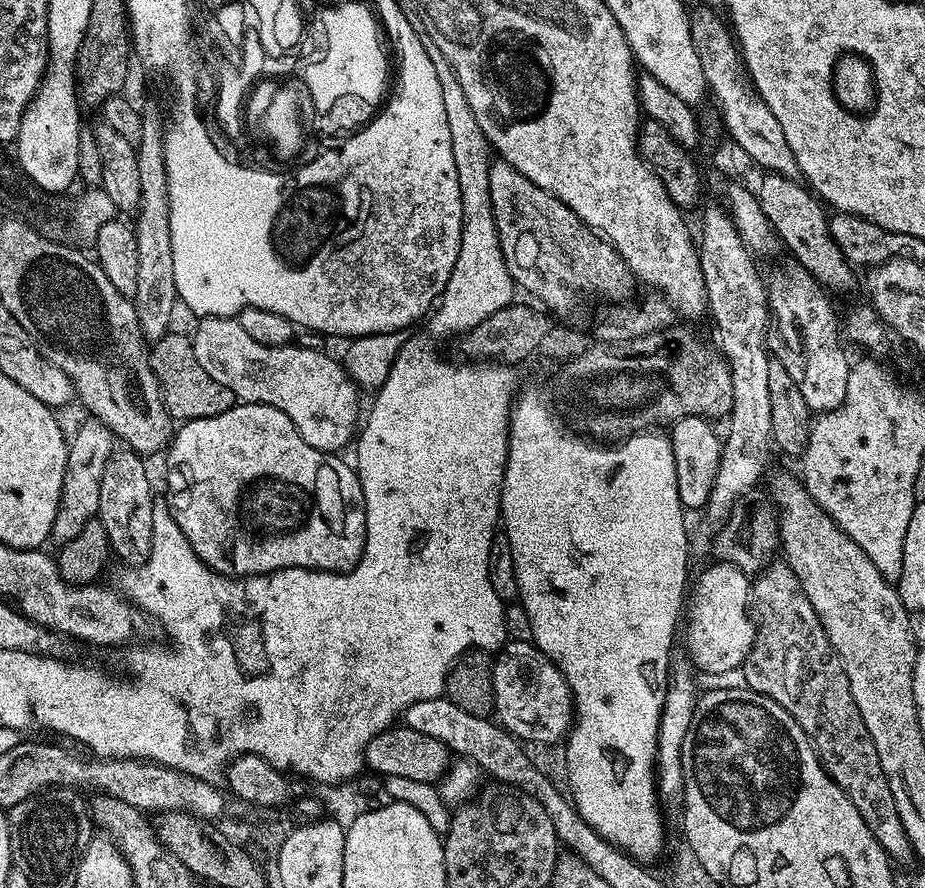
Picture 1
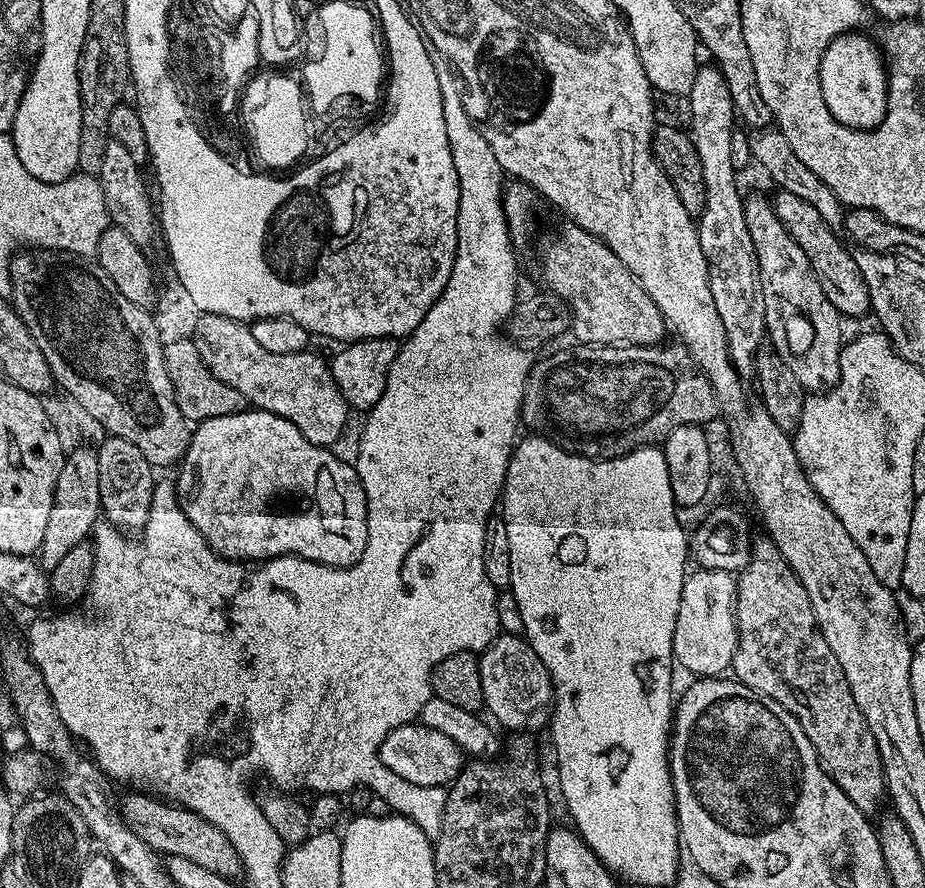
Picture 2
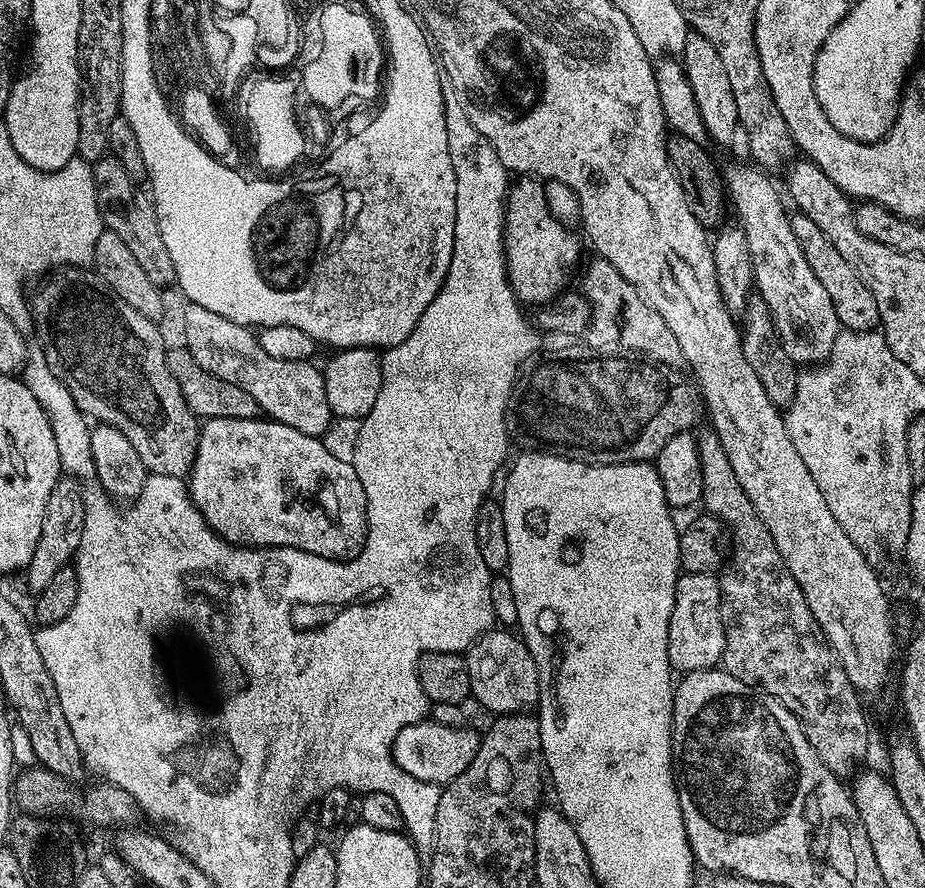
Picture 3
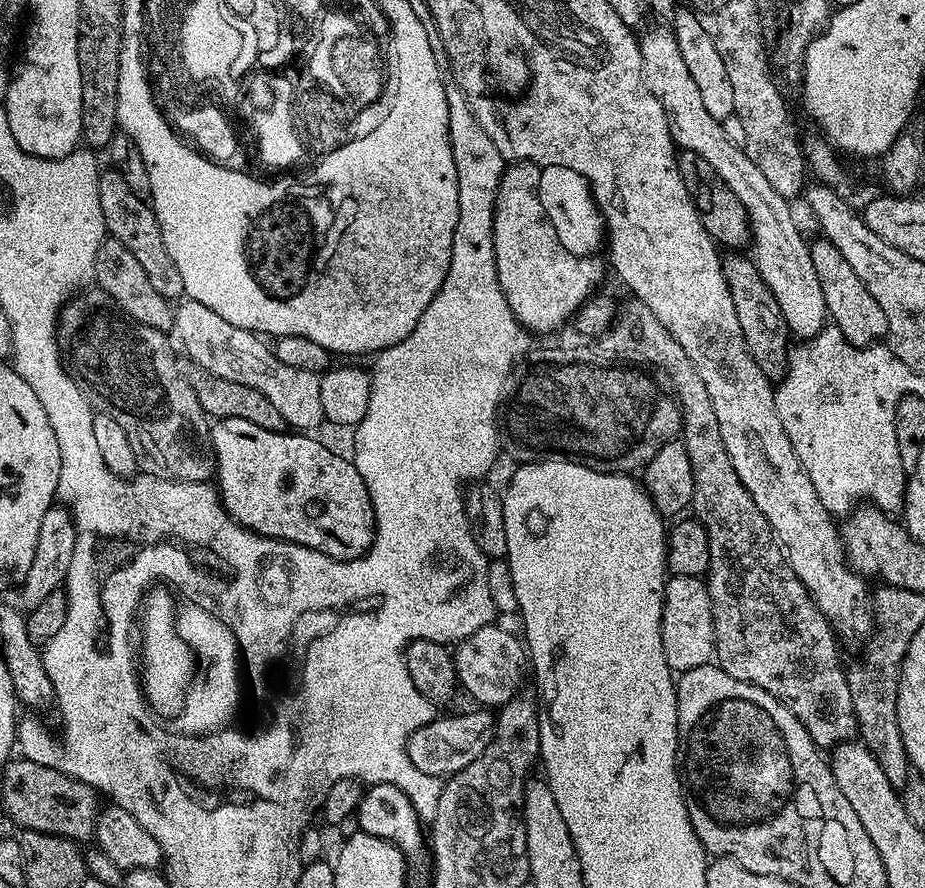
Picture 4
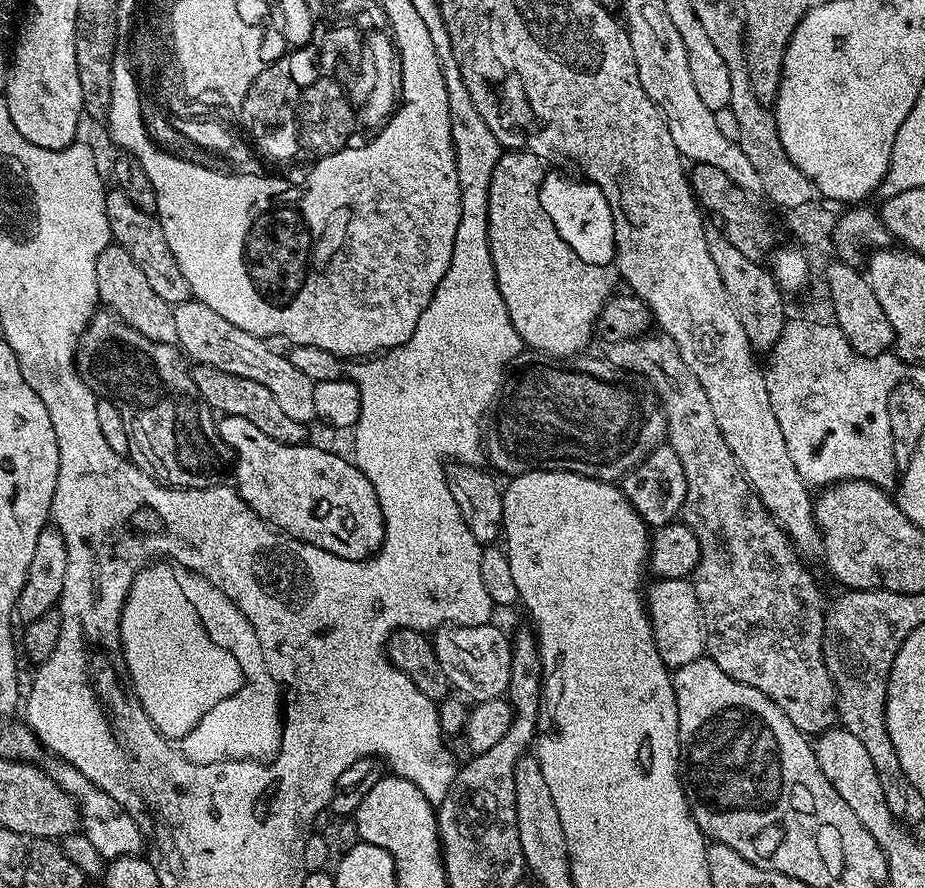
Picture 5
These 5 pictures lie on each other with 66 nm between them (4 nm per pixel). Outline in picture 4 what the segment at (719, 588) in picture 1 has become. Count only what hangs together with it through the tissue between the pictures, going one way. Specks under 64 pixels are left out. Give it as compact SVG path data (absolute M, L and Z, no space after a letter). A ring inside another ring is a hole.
M669 575L664 586L664 609L662 610L662 646L666 662L673 673L689 672L709 663L716 651L712 599L708 585L699 576Z

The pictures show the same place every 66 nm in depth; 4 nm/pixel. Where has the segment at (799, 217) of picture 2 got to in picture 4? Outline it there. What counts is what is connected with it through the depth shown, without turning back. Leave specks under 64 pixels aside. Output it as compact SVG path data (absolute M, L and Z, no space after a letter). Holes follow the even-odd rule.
M817 238L811 241L808 253L810 262L814 262L814 270L818 274L818 286L822 286L822 298L826 298L826 310L831 323L852 344L859 348L867 348L868 345L883 341L888 335L888 323L886 314L882 314L882 306L874 302L874 294L866 290L862 278L854 274L850 262L838 254L838 250L829 240Z

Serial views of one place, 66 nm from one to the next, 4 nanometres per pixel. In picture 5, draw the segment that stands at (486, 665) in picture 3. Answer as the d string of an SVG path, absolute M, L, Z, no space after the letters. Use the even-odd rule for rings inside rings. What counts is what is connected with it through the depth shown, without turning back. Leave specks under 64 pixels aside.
M489 622L461 628L444 626L431 637L434 654L438 654L442 670L446 670L449 685L455 691L457 688L461 697L472 702L499 700L508 691L512 645L509 637L504 637L494 625Z

